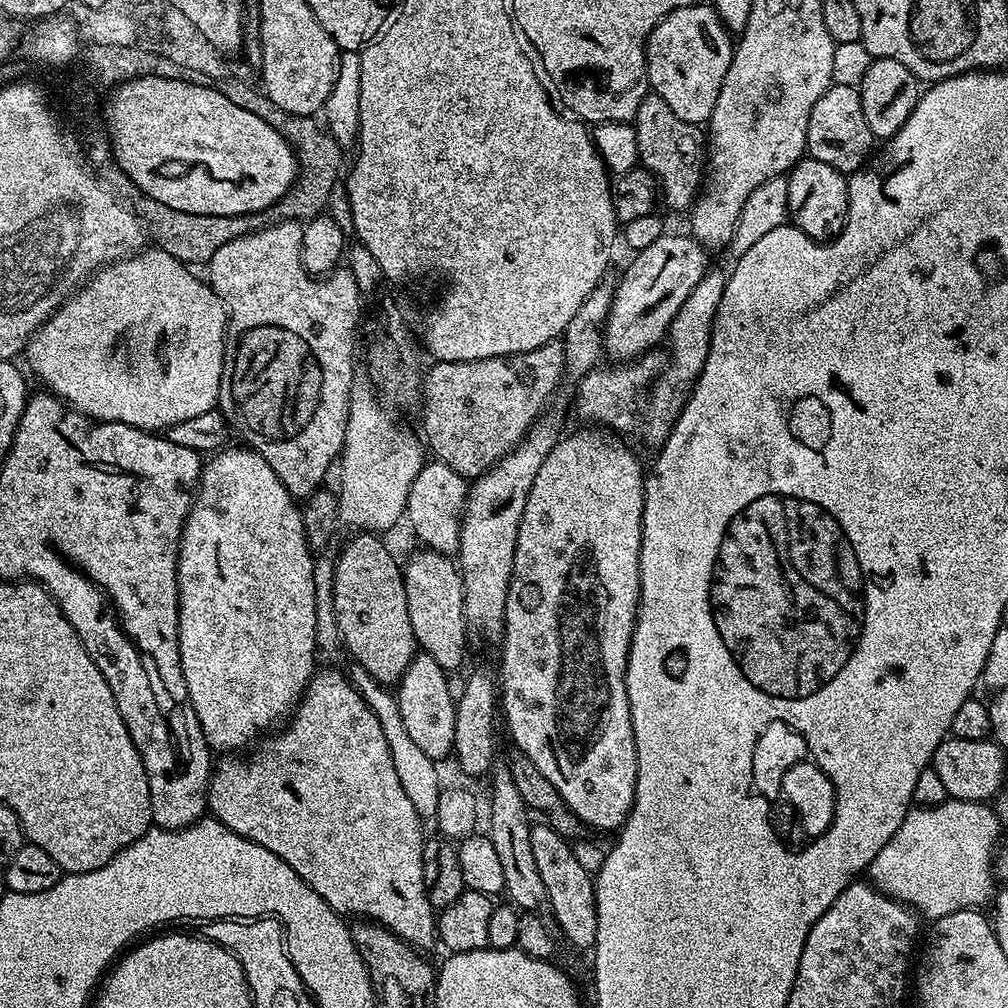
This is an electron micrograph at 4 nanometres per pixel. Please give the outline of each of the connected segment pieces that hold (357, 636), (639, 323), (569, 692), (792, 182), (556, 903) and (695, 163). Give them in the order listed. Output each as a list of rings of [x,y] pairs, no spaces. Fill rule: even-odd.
[[[361,531],[344,549],[340,556],[335,557],[336,569],[334,570],[334,614],[336,625],[340,631],[343,647],[348,647],[348,652],[355,663],[372,675],[376,683],[383,686],[399,685],[406,674],[410,662],[418,655],[418,645],[414,638],[414,630],[410,626],[410,614],[406,606],[406,586],[401,561],[392,557],[392,552],[383,544],[379,535]]]
[[[690,234],[660,236],[652,240],[621,274],[616,293],[604,323],[602,352],[612,362],[632,362],[643,352],[665,339],[678,310],[697,291],[700,279],[708,272],[709,249]]]
[[[592,430],[592,431],[596,431],[596,432],[580,432],[580,433],[578,433],[578,434],[577,434],[577,436],[571,436],[571,434],[568,434],[568,435],[565,435],[565,436],[564,436],[564,437],[563,437],[563,438],[561,438],[561,440],[560,440],[560,441],[558,441],[558,443],[556,443],[556,445],[555,445],[555,446],[554,446],[554,450],[550,450],[550,454],[549,454],[549,455],[548,455],[548,457],[547,457],[547,458],[546,458],[546,462],[542,462],[542,470],[538,470],[538,478],[534,478],[534,486],[530,486],[530,498],[526,498],[526,510],[522,510],[522,522],[521,522],[521,523],[520,523],[520,525],[519,525],[519,526],[518,526],[518,542],[517,542],[517,543],[516,543],[516,545],[515,545],[515,546],[514,546],[514,570],[513,570],[513,571],[512,571],[512,577],[511,577],[511,578],[510,578],[510,586],[511,586],[511,587],[512,587],[512,588],[511,588],[511,589],[510,589],[510,591],[509,591],[509,592],[508,592],[508,597],[507,597],[507,598],[506,598],[506,614],[505,614],[505,615],[504,615],[504,638],[503,638],[503,641],[502,641],[502,649],[503,649],[503,648],[504,648],[504,653],[502,653],[502,654],[501,654],[501,656],[500,656],[500,678],[499,678],[499,676],[498,676],[498,696],[499,696],[499,699],[500,699],[500,700],[501,700],[501,701],[502,701],[502,716],[503,716],[503,712],[504,712],[504,716],[505,716],[505,718],[506,718],[506,719],[508,719],[508,732],[509,732],[509,734],[510,734],[510,735],[512,735],[512,740],[513,740],[513,742],[514,742],[514,743],[516,743],[516,744],[513,744],[513,745],[515,745],[515,747],[516,747],[516,748],[517,748],[517,749],[519,749],[519,751],[522,751],[522,752],[524,752],[524,753],[525,753],[525,754],[526,754],[526,758],[530,758],[530,762],[534,762],[534,766],[538,766],[538,770],[542,770],[542,774],[546,774],[546,779],[547,779],[547,780],[548,780],[548,781],[550,781],[550,786],[554,786],[554,790],[558,790],[558,794],[562,794],[562,798],[563,798],[563,799],[564,799],[564,801],[565,801],[565,802],[566,802],[566,806],[570,806],[570,810],[574,810],[574,814],[575,814],[575,815],[576,815],[576,817],[577,817],[577,818],[579,818],[579,819],[580,819],[580,820],[581,820],[581,822],[583,822],[583,824],[584,824],[584,825],[585,825],[585,826],[587,826],[587,827],[588,827],[588,828],[589,828],[589,829],[592,829],[592,828],[613,828],[613,830],[616,830],[616,829],[619,829],[619,828],[620,828],[620,827],[621,827],[621,825],[623,825],[623,823],[624,823],[624,821],[625,821],[625,820],[627,820],[627,819],[628,819],[628,813],[629,813],[629,812],[631,812],[631,810],[632,810],[632,803],[633,803],[633,802],[634,802],[634,794],[635,794],[635,793],[636,793],[636,775],[637,775],[637,774],[638,774],[638,758],[637,758],[637,757],[636,757],[636,743],[635,743],[635,742],[634,742],[634,726],[633,726],[633,725],[632,725],[632,719],[631,719],[631,718],[630,718],[630,702],[629,702],[629,701],[628,701],[628,691],[627,691],[627,690],[626,690],[626,670],[627,670],[627,669],[628,669],[628,651],[629,651],[629,650],[630,650],[630,646],[631,646],[631,645],[632,645],[632,635],[633,635],[633,634],[634,634],[634,630],[635,630],[635,629],[636,629],[636,609],[637,609],[637,608],[639,608],[639,607],[640,607],[640,543],[642,543],[642,541],[643,541],[643,540],[644,540],[644,535],[643,535],[643,534],[642,534],[642,514],[643,514],[643,513],[644,513],[644,482],[645,482],[645,479],[646,479],[646,472],[645,472],[645,469],[643,469],[643,470],[642,470],[642,469],[640,469],[640,464],[639,464],[639,462],[638,462],[638,461],[636,461],[636,456],[635,456],[635,454],[634,454],[634,453],[632,453],[632,452],[631,452],[631,450],[630,450],[630,449],[628,449],[628,448],[623,448],[623,446],[622,446],[622,445],[620,445],[620,444],[619,444],[619,442],[618,442],[618,441],[616,441],[616,440],[615,440],[615,438],[614,438],[614,437],[612,437],[612,436],[608,436],[608,437],[604,437],[604,436],[603,436],[603,434],[602,434],[602,433],[600,433],[600,432],[603,432],[603,431],[600,431],[600,430]]]
[[[811,158],[799,160],[787,173],[788,214],[791,223],[810,239],[827,242],[833,240],[848,220],[848,176]]]
[[[543,822],[533,823],[530,830],[530,847],[534,850],[538,875],[541,876],[548,895],[547,907],[552,910],[552,916],[556,919],[555,927],[558,932],[560,927],[561,934],[576,948],[595,949],[598,914],[593,873],[578,866],[578,858],[574,858],[572,853],[572,844]]]
[[[649,91],[638,105],[634,127],[637,132],[639,163],[656,178],[662,204],[674,211],[691,209],[706,175],[706,140],[697,125],[686,122],[670,110],[666,98]]]

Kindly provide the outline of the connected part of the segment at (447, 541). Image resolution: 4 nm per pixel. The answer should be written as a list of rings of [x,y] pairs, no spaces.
[[[437,460],[425,463],[411,484],[405,517],[427,549],[451,556],[459,551],[460,519],[463,516],[468,489],[465,477],[450,470],[445,464]]]

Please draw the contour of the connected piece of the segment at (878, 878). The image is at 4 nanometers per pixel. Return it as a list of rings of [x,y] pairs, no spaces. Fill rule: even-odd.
[[[948,799],[938,806],[913,807],[894,838],[878,850],[866,876],[885,896],[935,921],[958,910],[983,907],[993,897],[994,857],[1002,825],[995,807],[978,800]]]

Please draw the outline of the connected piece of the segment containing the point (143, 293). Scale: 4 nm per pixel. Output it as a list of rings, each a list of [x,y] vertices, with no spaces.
[[[152,246],[141,250],[114,264],[108,264],[95,273],[83,286],[76,289],[55,312],[49,316],[46,323],[32,335],[26,349],[28,364],[32,372],[41,380],[43,387],[53,396],[69,404],[84,416],[92,420],[118,422],[126,426],[142,428],[153,434],[166,430],[178,422],[186,422],[190,418],[198,418],[198,414],[206,414],[217,407],[220,398],[220,382],[225,379],[224,358],[226,355],[226,333],[228,331],[228,313],[224,311],[224,304],[218,298],[212,285],[195,276],[193,269],[178,258],[161,252]]]

